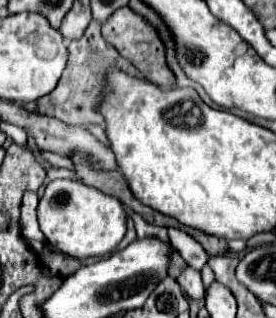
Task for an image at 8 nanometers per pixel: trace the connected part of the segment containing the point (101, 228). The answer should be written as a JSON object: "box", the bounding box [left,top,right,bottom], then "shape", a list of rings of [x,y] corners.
{"box":[39,180,127,258],"shape":[[[53,180],[47,184],[43,198],[39,200],[39,226],[45,234],[47,244],[73,258],[105,256],[115,250],[115,246],[125,236],[127,216],[117,198],[107,196],[83,182],[75,180]]]}

